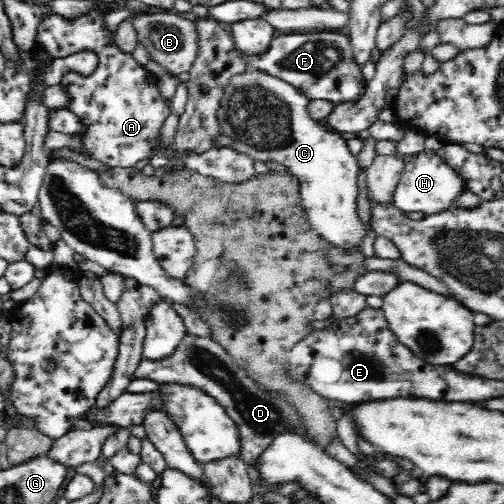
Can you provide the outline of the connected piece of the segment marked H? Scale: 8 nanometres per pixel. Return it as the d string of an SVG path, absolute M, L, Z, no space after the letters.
M424 149L410 157L405 164L398 184L393 194L393 205L407 212L424 212L424 214L436 214L452 208L451 202L460 192L466 191L463 179L448 166L442 158L434 154L433 150Z

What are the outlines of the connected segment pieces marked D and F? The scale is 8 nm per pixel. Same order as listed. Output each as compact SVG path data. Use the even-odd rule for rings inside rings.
M188 331L182 337L176 352L166 360L150 361L142 359L134 378L156 379L159 383L187 383L199 387L206 394L216 399L220 406L236 421L240 433L240 459L252 473L257 467L257 461L262 452L282 434L293 432L306 442L315 444L310 435L304 417L290 400L278 399L277 392L264 388L262 384L252 380L210 337L202 337Z
M317 31L309 34L277 34L264 55L245 56L249 69L264 71L291 83L310 100L327 100L332 104L356 102L366 91L367 82L362 67L356 64L353 47L346 34Z

